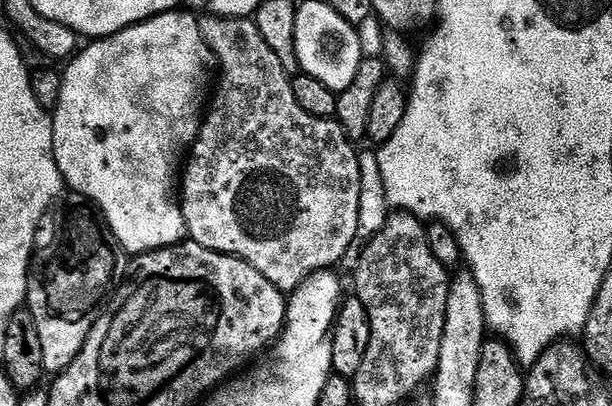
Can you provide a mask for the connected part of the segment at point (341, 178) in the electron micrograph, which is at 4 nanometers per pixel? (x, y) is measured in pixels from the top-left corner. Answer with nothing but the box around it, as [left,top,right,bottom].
[178,16,360,295]

